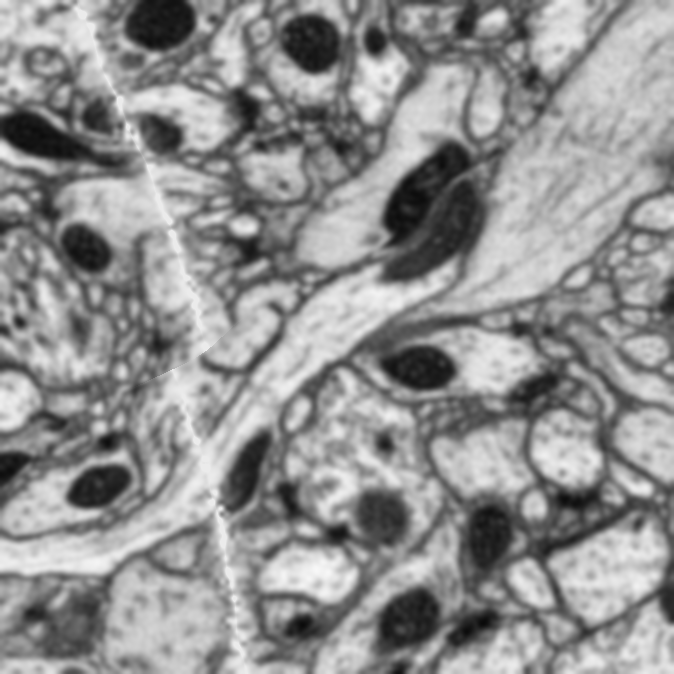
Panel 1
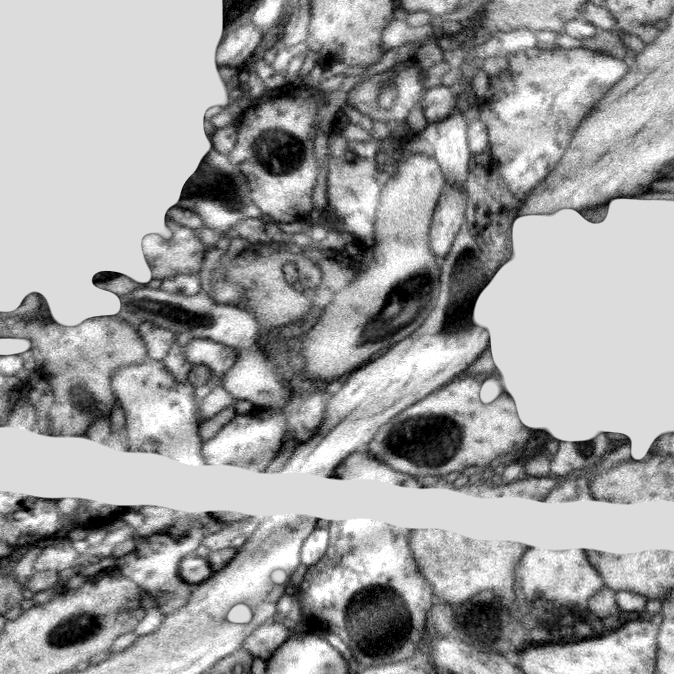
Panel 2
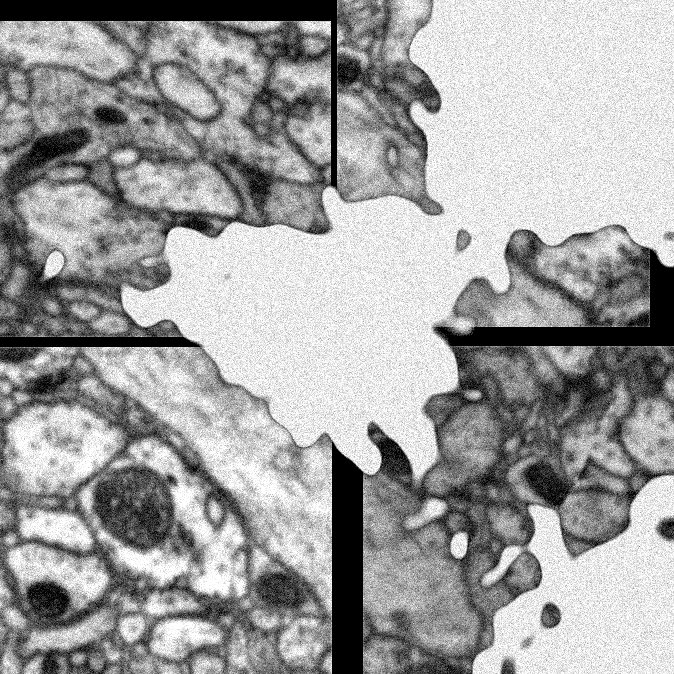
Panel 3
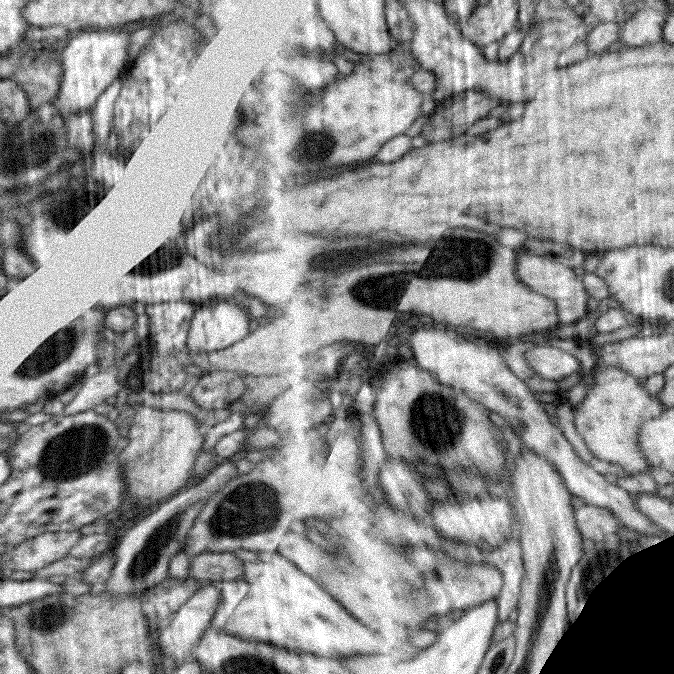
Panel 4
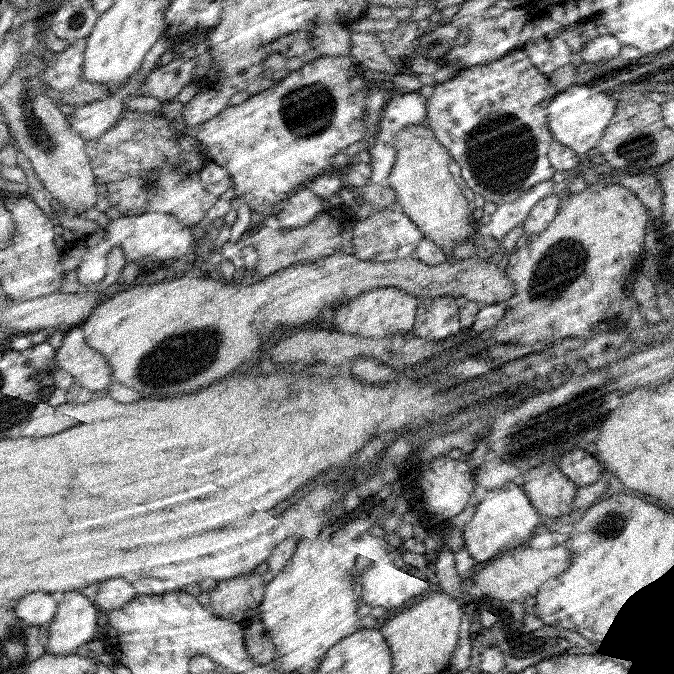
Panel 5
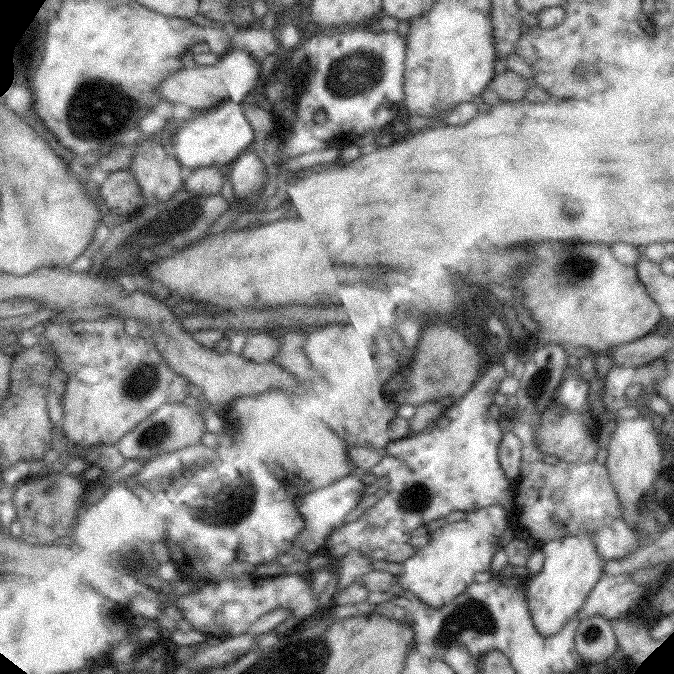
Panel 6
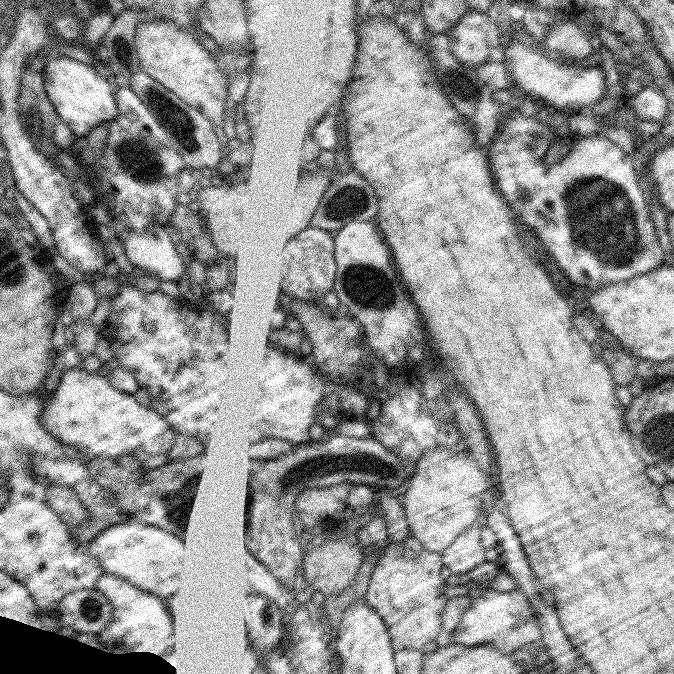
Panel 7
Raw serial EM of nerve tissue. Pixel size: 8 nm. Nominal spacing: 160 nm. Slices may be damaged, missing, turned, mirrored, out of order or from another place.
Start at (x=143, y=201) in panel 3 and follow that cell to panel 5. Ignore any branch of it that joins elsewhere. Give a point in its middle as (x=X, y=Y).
(x=268, y=5)

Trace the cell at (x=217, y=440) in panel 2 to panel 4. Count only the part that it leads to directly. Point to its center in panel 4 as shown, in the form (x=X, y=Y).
(x=220, y=326)

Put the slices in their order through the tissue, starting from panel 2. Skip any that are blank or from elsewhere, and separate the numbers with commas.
2, 1, 4, 5, 6, 7, 3

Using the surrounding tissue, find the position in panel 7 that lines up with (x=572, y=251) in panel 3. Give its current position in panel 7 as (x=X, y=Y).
(x=441, y=412)

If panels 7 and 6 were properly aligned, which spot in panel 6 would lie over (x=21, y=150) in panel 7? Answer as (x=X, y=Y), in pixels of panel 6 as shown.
(x=183, y=606)

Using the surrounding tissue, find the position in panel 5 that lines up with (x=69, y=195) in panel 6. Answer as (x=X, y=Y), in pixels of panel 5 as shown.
(x=631, y=463)

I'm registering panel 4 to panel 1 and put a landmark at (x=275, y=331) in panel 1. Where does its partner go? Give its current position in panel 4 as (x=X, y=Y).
(x=229, y=310)

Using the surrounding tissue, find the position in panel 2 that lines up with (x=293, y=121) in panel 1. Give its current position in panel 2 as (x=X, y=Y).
(x=272, y=232)

